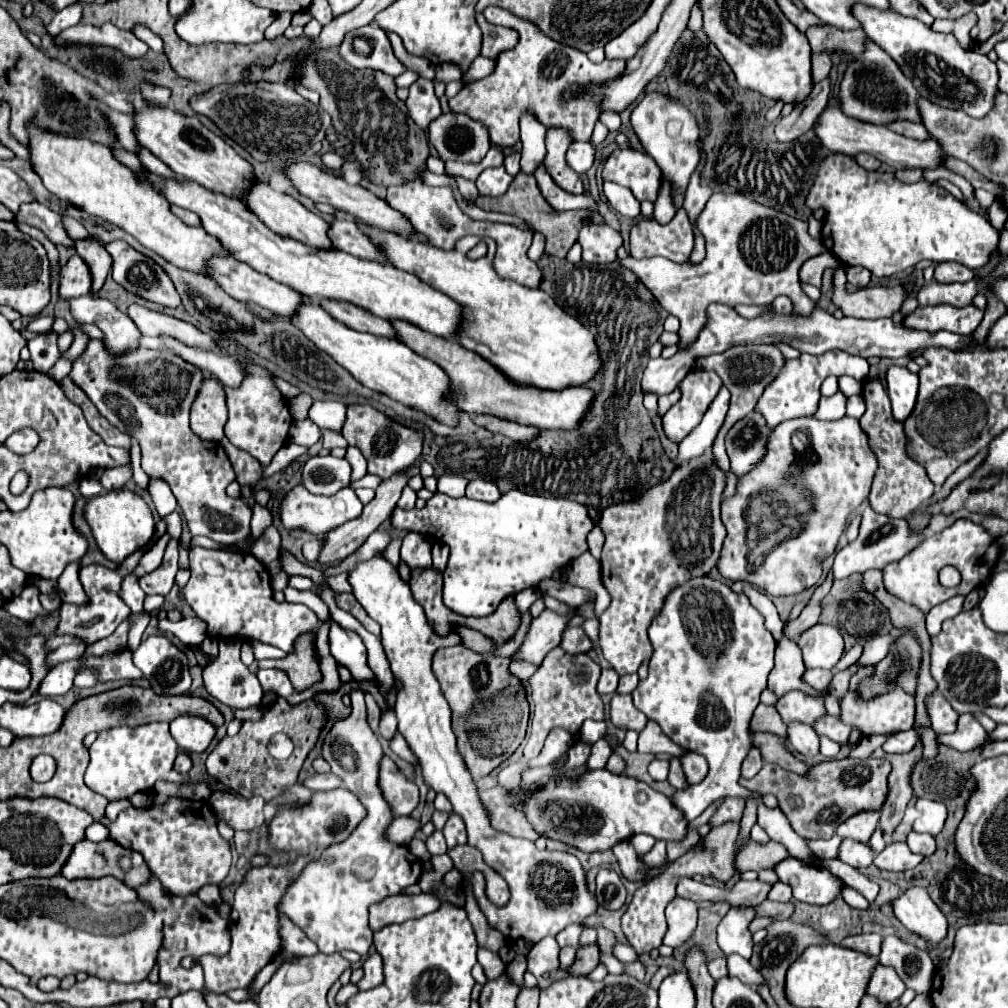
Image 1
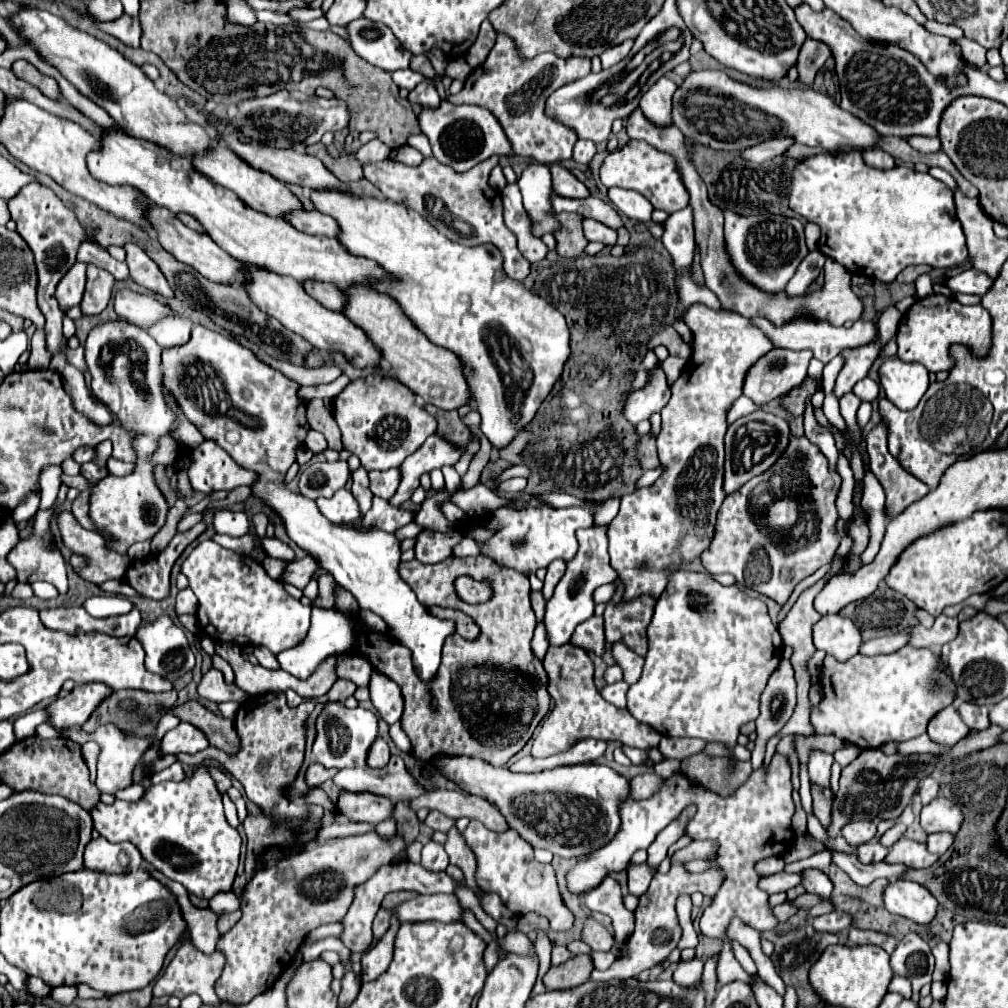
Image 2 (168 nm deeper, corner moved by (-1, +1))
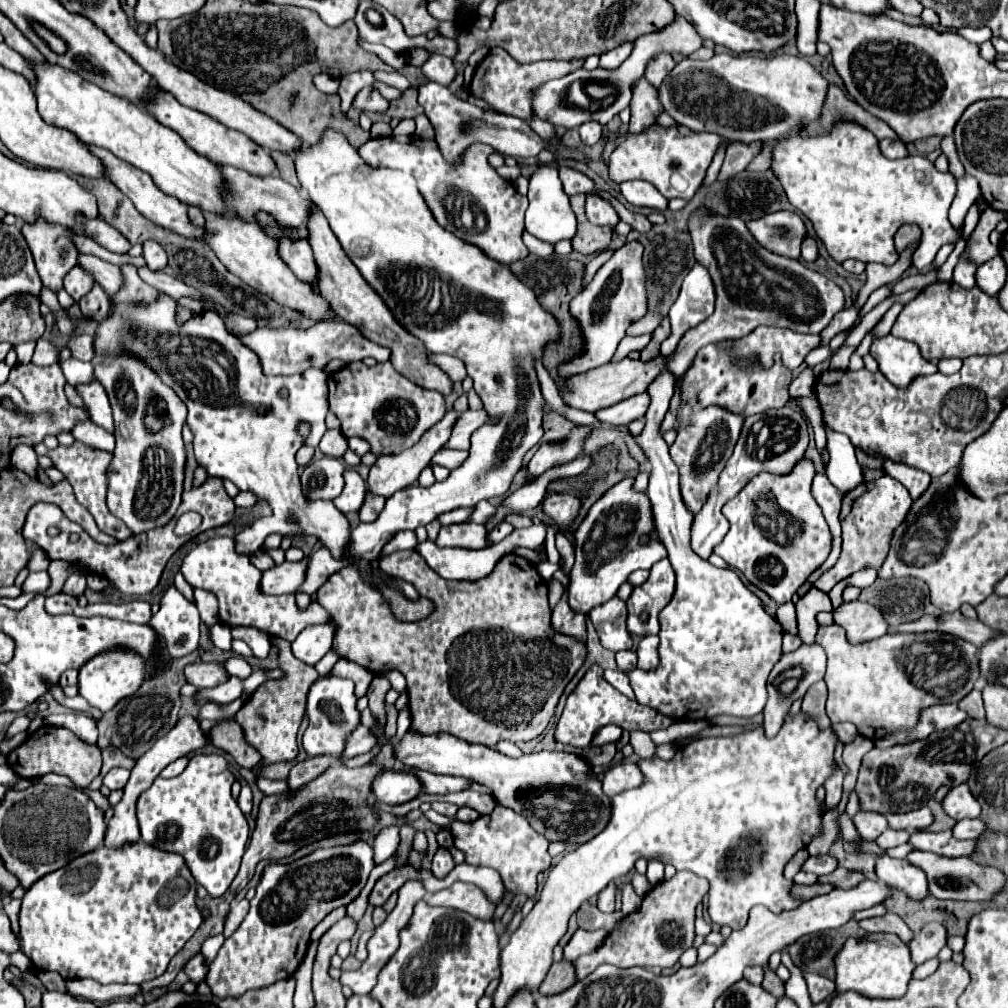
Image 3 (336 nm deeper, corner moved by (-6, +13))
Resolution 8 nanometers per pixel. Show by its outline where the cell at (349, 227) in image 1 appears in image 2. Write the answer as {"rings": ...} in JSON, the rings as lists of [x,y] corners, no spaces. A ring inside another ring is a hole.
{"rings":[[[294,209],[282,215],[282,219],[286,223],[290,223],[292,227],[296,227],[298,231],[304,231],[308,235],[324,235],[324,237],[336,237],[338,233],[338,225],[334,223],[334,219],[330,219],[328,215],[312,209]]]}

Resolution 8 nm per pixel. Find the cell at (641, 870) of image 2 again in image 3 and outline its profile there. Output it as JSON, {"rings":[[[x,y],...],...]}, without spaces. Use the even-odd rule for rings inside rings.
{"rings":[[[633,873],[631,885],[633,885],[633,889],[635,889],[637,895],[645,895],[651,889],[651,883],[647,883],[647,877],[641,875],[641,873]]]}

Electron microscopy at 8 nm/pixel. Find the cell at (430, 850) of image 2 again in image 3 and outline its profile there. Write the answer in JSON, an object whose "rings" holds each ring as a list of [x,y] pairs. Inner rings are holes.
{"rings":[[[439,847],[435,851],[435,855],[433,855],[433,861],[431,861],[433,875],[435,877],[445,877],[453,867],[455,867],[455,863],[453,863],[453,857],[451,857],[449,849],[447,847]]]}

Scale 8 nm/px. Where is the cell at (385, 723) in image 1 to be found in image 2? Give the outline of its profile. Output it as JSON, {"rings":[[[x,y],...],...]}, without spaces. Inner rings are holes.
{"rings":[[[391,756],[386,767],[354,767],[342,769],[334,783],[346,791],[370,791],[374,795],[382,795],[398,803],[400,799],[416,799],[422,795],[420,783],[410,775],[404,761],[399,756]]]}

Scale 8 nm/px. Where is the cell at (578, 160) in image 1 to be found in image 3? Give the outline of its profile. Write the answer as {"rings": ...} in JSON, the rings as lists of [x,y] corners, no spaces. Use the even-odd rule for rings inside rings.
{"rings":[[[583,123],[579,127],[579,135],[585,145],[595,145],[601,139],[601,131],[603,131],[603,127],[599,123]]]}

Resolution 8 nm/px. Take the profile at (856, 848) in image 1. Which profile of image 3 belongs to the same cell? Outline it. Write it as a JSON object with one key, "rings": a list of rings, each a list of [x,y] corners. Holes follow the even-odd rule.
{"rings":[[[887,829],[883,831],[883,835],[879,835],[879,839],[875,841],[881,849],[887,849],[887,847],[895,847],[895,845],[901,845],[909,839],[909,833],[907,831],[895,831],[895,829]]]}

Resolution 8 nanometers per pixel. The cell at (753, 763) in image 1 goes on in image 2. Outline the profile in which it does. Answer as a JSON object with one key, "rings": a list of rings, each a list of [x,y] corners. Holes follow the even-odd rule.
{"rings":[[[782,659],[778,669],[770,675],[770,681],[760,697],[760,717],[756,719],[756,747],[752,751],[752,767],[758,769],[764,763],[766,743],[774,737],[790,719],[796,707],[796,679],[788,659]]]}

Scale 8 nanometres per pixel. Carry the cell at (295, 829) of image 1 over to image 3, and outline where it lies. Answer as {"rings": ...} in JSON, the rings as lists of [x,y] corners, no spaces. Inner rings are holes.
{"rings":[[[385,771],[375,777],[371,793],[379,803],[399,805],[417,797],[421,793],[421,783],[415,775],[407,771]]]}

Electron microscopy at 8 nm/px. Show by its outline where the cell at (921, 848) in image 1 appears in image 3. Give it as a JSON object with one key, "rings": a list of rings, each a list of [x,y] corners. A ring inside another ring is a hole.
{"rings":[[[961,819],[953,825],[955,839],[977,839],[983,833],[985,825],[979,819]]]}

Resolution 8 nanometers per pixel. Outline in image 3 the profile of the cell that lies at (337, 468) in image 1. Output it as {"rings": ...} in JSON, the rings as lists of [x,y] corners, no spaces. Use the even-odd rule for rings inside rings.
{"rings":[[[323,457],[311,461],[301,475],[303,493],[309,499],[335,499],[343,489],[343,471],[345,465],[341,459]]]}

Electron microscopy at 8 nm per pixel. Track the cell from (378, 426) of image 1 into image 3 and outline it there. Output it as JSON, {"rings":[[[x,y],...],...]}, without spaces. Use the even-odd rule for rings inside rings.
{"rings":[[[363,361],[345,365],[341,371],[329,375],[329,405],[341,421],[343,435],[361,437],[371,445],[375,457],[395,455],[415,445],[419,437],[445,415],[443,395],[423,389],[399,375],[391,361],[373,367]]]}

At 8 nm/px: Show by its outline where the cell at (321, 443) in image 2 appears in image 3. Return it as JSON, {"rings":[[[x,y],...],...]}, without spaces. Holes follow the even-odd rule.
{"rings":[[[327,429],[321,443],[319,443],[319,449],[327,455],[327,457],[337,457],[341,459],[345,449],[347,449],[347,439],[343,437],[343,433],[339,429]]]}

